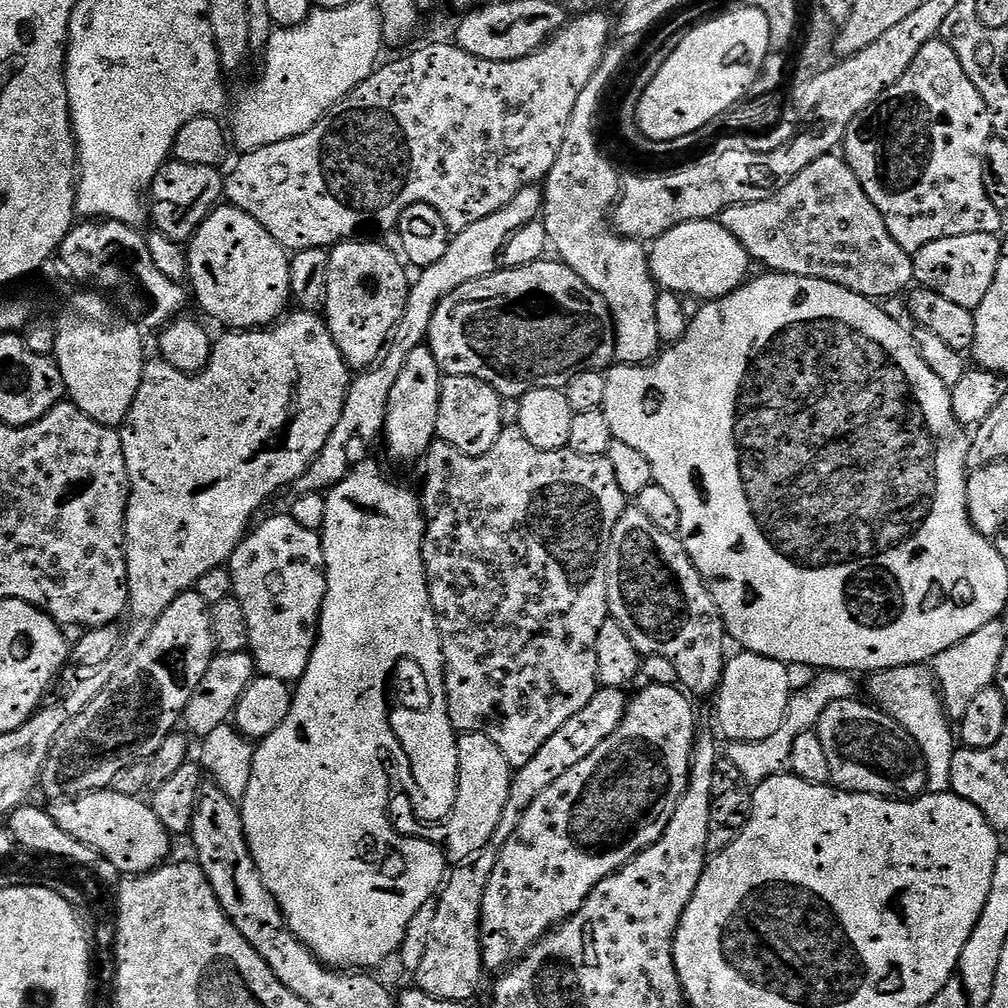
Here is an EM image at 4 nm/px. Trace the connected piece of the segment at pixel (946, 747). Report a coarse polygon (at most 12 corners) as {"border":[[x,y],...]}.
{"border":[[907,664],[871,673],[871,703],[949,791],[958,740],[935,675]]}

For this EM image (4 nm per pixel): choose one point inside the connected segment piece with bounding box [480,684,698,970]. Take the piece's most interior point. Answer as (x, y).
(618, 801)

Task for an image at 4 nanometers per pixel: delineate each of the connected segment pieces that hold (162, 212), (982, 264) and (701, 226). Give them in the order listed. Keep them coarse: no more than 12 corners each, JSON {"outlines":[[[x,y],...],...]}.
{"outlines":[[[175,158],[150,189],[155,231],[183,245],[225,199],[214,166]],[[999,235],[938,238],[915,283],[974,310],[998,274]],[[715,219],[650,248],[661,289],[717,300],[749,279],[746,250]]]}

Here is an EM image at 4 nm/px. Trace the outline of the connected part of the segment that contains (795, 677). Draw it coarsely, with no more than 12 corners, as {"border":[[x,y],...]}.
{"border":[[789,664],[782,726],[727,745],[750,786],[787,769],[798,734],[857,695],[849,673]]}

